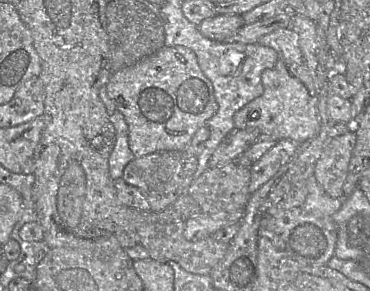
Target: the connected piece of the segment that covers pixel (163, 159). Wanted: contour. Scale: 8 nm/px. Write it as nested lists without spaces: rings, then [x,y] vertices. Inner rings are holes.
[[[159,151],[134,158],[125,166],[122,178],[142,193],[150,205],[150,211],[162,212],[187,192],[194,181],[197,165],[197,157],[186,151]]]

